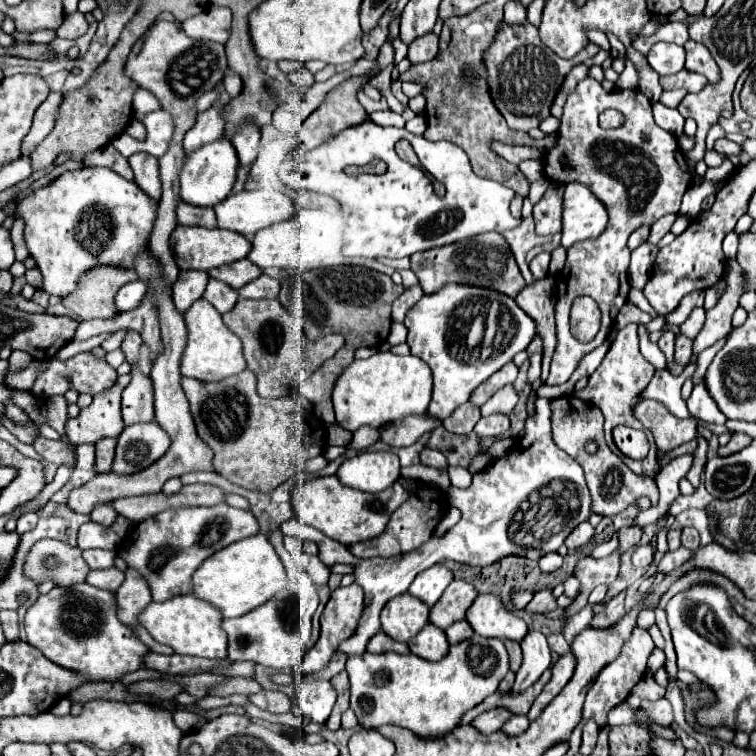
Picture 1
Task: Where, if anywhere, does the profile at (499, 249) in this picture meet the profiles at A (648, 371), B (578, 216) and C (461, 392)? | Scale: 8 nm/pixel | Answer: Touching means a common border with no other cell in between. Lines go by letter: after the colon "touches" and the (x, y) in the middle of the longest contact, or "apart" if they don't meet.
A: apart
B: apart
C: touches (474, 286)

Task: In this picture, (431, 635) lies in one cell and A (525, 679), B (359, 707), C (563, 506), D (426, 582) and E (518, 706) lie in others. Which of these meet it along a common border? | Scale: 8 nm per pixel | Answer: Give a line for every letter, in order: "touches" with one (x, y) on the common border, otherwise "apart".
A: apart
B: touches (428, 659)
C: apart
D: apart
E: apart

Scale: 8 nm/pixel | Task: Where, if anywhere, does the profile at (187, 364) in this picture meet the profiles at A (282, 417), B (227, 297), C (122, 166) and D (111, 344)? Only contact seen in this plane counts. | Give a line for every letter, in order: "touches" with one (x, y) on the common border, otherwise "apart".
A: touches (213, 381)
B: touches (212, 305)
C: apart
D: apart

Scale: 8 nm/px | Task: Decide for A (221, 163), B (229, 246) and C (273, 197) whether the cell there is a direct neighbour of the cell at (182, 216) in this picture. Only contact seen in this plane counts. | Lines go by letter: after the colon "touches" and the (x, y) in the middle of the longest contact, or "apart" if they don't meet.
A: touches (195, 205)
B: touches (198, 225)
C: touches (215, 216)

